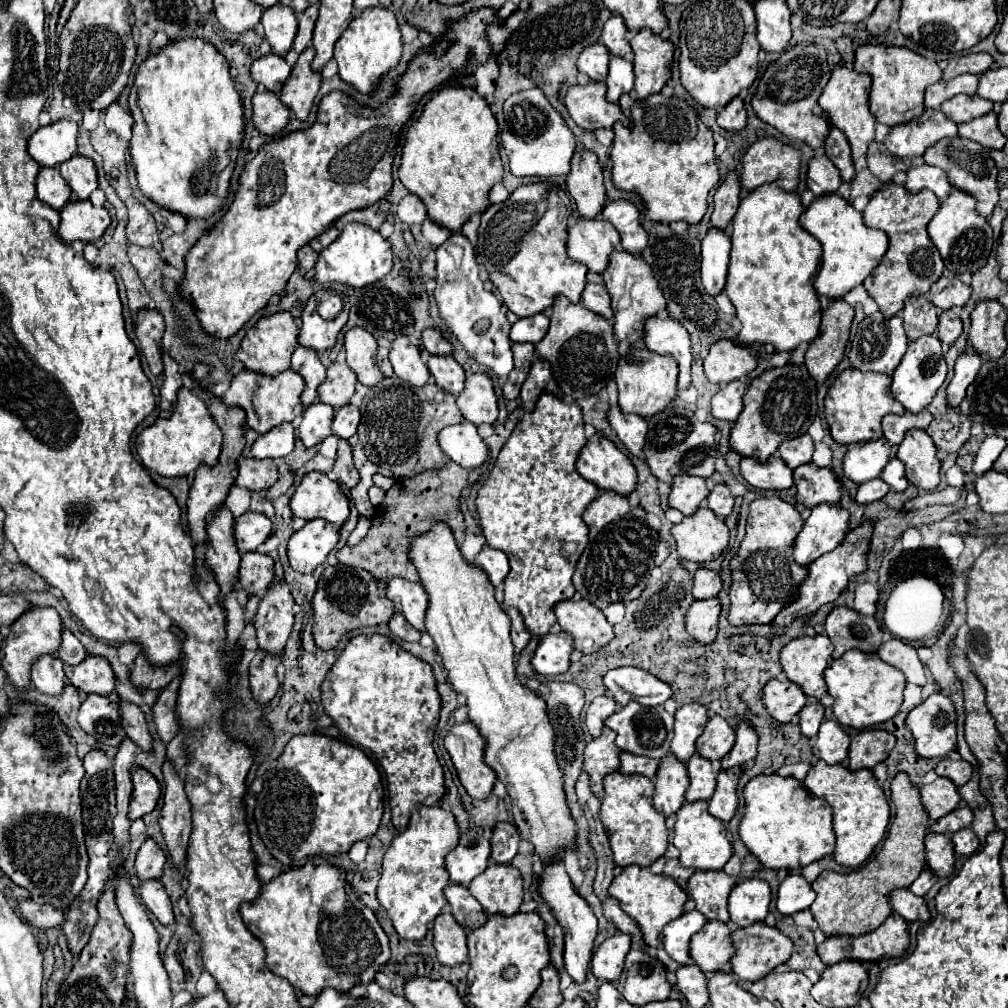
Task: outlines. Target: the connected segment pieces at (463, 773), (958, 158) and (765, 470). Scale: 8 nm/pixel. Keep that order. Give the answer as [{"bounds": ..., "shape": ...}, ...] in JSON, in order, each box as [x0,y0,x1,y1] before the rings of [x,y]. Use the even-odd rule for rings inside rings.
[{"bounds":[444,722,496,800],"shape":[[[472,722],[454,724],[444,736],[444,748],[452,756],[458,778],[472,798],[484,800],[492,792],[496,774],[484,764],[484,736]]]},{"bounds":[924,136,998,220],"shape":[[[960,136],[948,138],[948,140],[940,140],[938,144],[934,144],[932,148],[928,148],[928,152],[924,154],[924,162],[930,166],[938,166],[948,174],[948,180],[952,184],[952,188],[958,188],[962,192],[972,194],[978,200],[978,212],[980,216],[984,216],[986,220],[992,216],[994,206],[998,204],[998,170],[994,160],[990,158],[988,150],[982,148],[976,142],[964,140]]]},{"bounds":[740,456,792,490],"shape":[[[772,456],[766,462],[756,458],[742,458],[740,474],[744,480],[760,490],[788,490],[792,486],[792,470],[780,460],[780,456]]]}]

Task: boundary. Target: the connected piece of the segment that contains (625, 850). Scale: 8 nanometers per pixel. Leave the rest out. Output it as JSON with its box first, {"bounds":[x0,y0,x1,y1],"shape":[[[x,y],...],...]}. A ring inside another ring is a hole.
{"bounds":[600,772,668,866],"shape":[[[620,772],[604,776],[604,798],[600,806],[600,822],[606,828],[610,848],[614,852],[614,862],[618,866],[652,866],[668,846],[668,828],[666,816],[658,814],[652,808],[652,792],[654,784],[650,778],[642,774],[624,776]]]}

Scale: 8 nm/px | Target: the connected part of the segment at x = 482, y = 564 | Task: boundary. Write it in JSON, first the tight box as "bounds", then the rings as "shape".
{"bounds":[474,544,510,586],"shape":[[[488,544],[482,546],[482,550],[478,552],[474,564],[488,574],[488,578],[490,578],[490,582],[492,582],[494,586],[498,586],[498,584],[506,578],[508,570],[510,570],[510,566],[508,566],[508,556],[506,556],[502,550],[490,548]]]}

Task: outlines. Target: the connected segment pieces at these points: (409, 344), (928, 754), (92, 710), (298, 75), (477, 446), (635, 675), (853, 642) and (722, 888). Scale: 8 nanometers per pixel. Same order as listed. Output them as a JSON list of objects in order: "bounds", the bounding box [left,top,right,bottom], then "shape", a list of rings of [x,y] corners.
[{"bounds":[390,336,430,388],"shape":[[[396,336],[390,350],[390,362],[394,374],[416,388],[424,386],[430,380],[430,372],[422,360],[420,348],[408,336]]]},{"bounds":[906,694,956,758],"shape":[[[932,694],[906,718],[914,736],[914,750],[922,758],[944,758],[956,748],[956,712],[944,694]]]},{"bounds":[78,694,126,746],"shape":[[[88,694],[80,706],[78,724],[88,736],[104,746],[118,746],[126,736],[116,712],[116,702],[102,694]]]},{"bounds":[280,46,322,120],"shape":[[[308,46],[296,66],[292,68],[292,74],[290,78],[284,82],[284,88],[282,88],[282,96],[280,100],[296,114],[298,120],[306,120],[310,110],[312,110],[312,104],[314,104],[314,98],[318,94],[318,88],[320,88],[320,82],[322,82],[322,74],[312,70],[310,68],[310,62],[314,58],[314,48]]]},{"bounds":[438,420,488,470],"shape":[[[468,420],[442,428],[438,434],[438,444],[450,460],[466,470],[478,468],[488,456],[488,446],[478,436],[476,426]]]},{"bounds":[604,668,672,706],"shape":[[[640,668],[610,670],[604,676],[604,686],[616,696],[618,702],[624,702],[624,706],[628,700],[636,700],[644,706],[658,706],[672,696],[668,684]]]},{"bounds":[824,606,882,658],"shape":[[[846,606],[834,608],[828,614],[824,628],[834,646],[832,658],[840,658],[846,650],[852,648],[862,652],[876,652],[882,644],[882,628],[878,620],[874,616],[858,614]]]},{"bounds":[688,870,736,922],"shape":[[[696,870],[688,880],[688,894],[696,902],[696,910],[706,916],[706,920],[728,922],[728,894],[736,884],[734,876],[726,872],[702,872]]]}]

